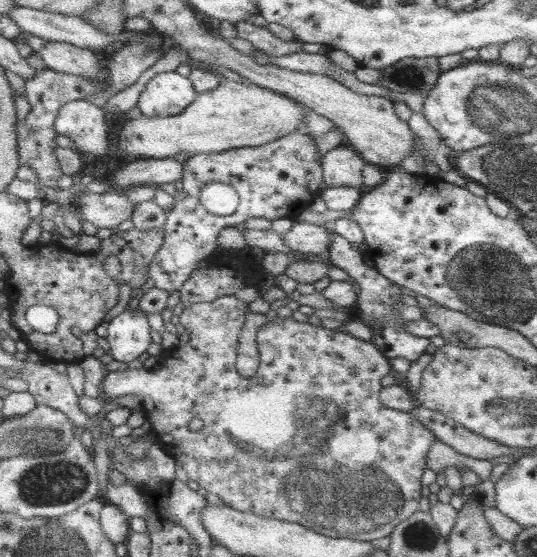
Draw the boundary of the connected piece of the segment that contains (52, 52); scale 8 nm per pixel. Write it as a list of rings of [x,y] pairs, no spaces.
[[[45,40],[45,42],[46,44],[38,54],[48,69],[84,78],[99,78],[101,76],[103,68],[100,67],[94,51],[64,41]]]

